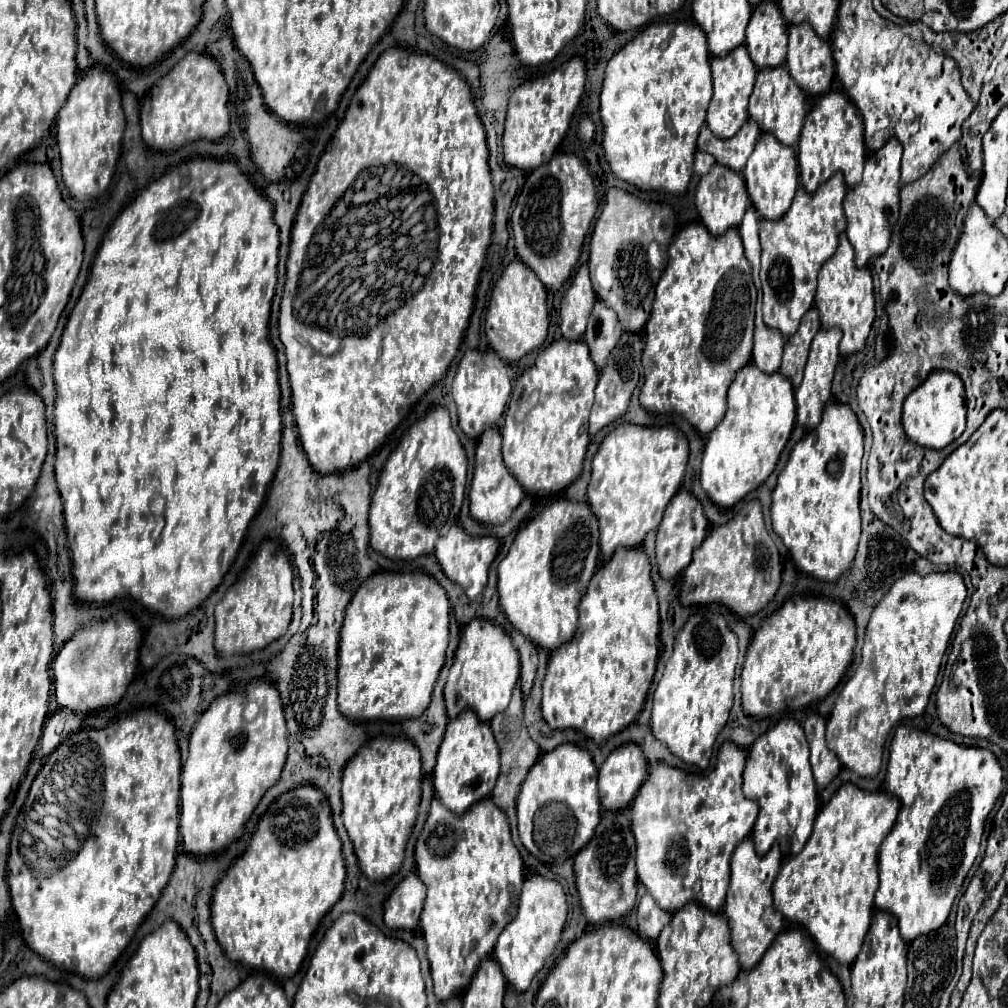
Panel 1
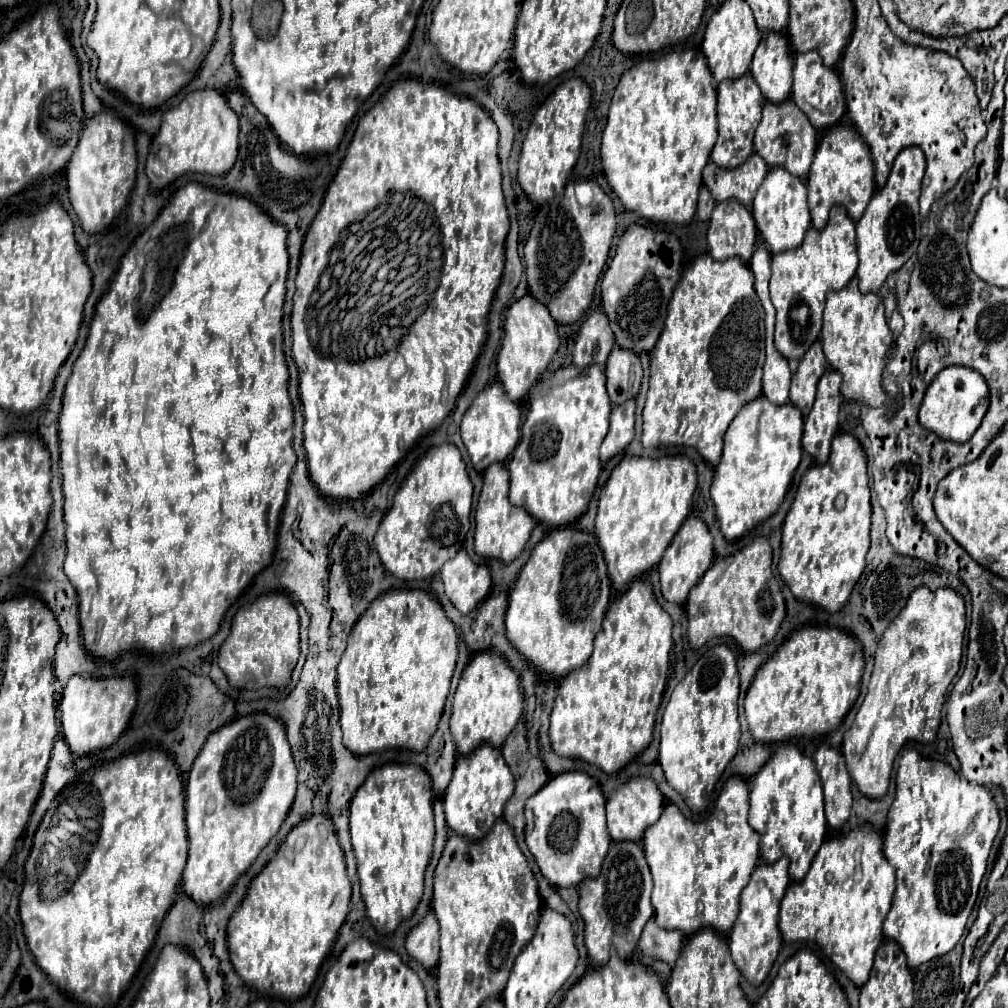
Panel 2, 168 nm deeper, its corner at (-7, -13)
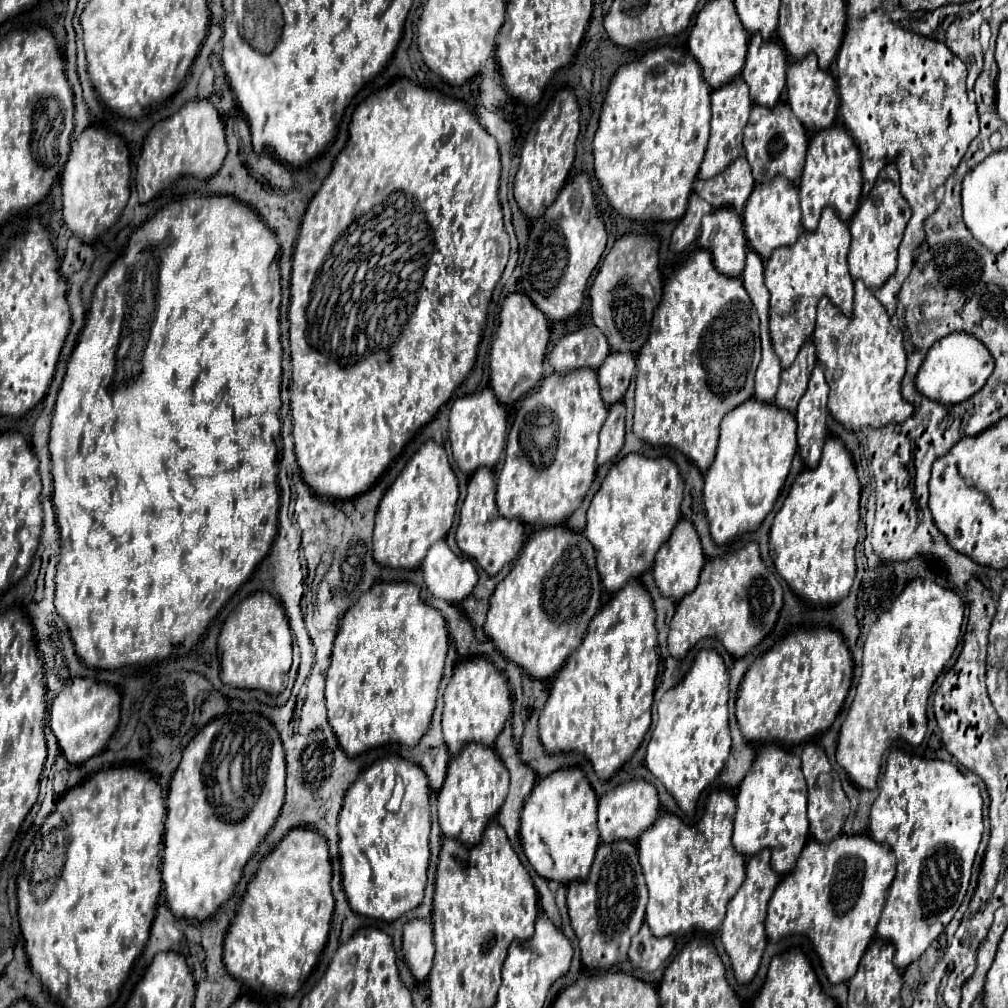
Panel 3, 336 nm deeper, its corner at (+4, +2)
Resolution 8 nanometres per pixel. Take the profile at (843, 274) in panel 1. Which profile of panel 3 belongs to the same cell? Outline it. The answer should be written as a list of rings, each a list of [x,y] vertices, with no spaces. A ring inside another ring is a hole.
[[[857,281],[857,283],[855,283],[855,309],[853,309],[853,317],[851,317],[851,319],[845,317],[827,297],[823,297],[823,299],[819,301],[819,307],[817,307],[817,329],[815,329],[815,333],[813,333],[813,345],[815,345],[815,349],[817,349],[817,361],[827,367],[827,375],[825,375],[825,377],[827,377],[827,383],[829,383],[829,387],[831,387],[831,391],[829,391],[829,413],[831,413],[833,419],[835,419],[837,423],[841,423],[847,431],[859,433],[859,431],[863,431],[863,429],[867,429],[867,427],[873,427],[873,429],[875,429],[875,427],[883,427],[883,425],[889,425],[889,423],[903,423],[907,417],[913,417],[913,415],[915,415],[915,405],[911,405],[911,403],[909,403],[907,399],[903,399],[903,395],[901,395],[901,381],[903,381],[905,369],[907,369],[907,351],[905,351],[905,347],[903,347],[903,331],[891,323],[889,313],[883,309],[883,305],[879,305],[873,289],[869,289],[867,285],[863,285],[863,281]]]

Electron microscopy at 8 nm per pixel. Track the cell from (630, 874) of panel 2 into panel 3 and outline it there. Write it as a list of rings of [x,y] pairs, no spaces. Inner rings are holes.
[[[629,841],[601,845],[587,881],[573,881],[567,889],[571,927],[579,939],[581,959],[589,971],[609,971],[627,959],[631,937],[645,917],[647,887],[637,861],[637,847]]]

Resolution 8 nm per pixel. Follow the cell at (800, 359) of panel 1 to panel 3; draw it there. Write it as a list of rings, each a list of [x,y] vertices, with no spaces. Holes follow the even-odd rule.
[[[807,341],[801,347],[795,363],[789,369],[785,369],[781,375],[781,385],[779,385],[779,391],[775,397],[777,407],[781,407],[789,413],[795,413],[797,403],[807,389],[807,383],[809,383],[809,377],[811,377],[811,371],[815,365],[817,365],[815,345],[811,341]]]

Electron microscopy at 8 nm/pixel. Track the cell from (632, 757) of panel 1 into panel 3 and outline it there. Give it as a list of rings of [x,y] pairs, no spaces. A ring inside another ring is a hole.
[[[643,779],[627,781],[599,799],[599,823],[597,823],[597,827],[599,827],[601,843],[615,843],[615,841],[623,841],[623,839],[635,843],[639,839],[639,835],[643,831],[647,831],[657,821],[657,815],[659,815],[657,789]]]

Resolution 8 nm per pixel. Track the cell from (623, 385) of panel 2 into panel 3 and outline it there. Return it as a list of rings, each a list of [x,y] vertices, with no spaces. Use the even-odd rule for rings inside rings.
[[[611,353],[605,363],[599,367],[599,385],[601,397],[607,405],[615,405],[623,399],[635,373],[633,353]]]

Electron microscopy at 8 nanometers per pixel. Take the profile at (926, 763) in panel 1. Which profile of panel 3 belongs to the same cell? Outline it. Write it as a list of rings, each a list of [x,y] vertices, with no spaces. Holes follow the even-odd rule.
[[[893,751],[889,755],[881,793],[871,809],[869,833],[873,841],[885,843],[897,857],[897,873],[887,893],[887,903],[877,925],[877,935],[889,939],[895,945],[895,967],[899,971],[903,971],[927,951],[927,947],[943,933],[959,909],[983,835],[981,819],[983,799],[979,787],[973,785],[953,763],[927,761],[903,751]]]

